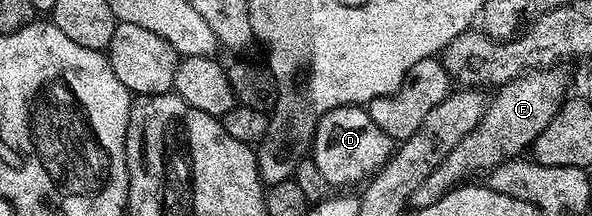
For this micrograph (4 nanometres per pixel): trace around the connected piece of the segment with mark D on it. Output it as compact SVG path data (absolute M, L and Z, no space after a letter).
M342 105L329 111L315 125L315 139L310 152L317 171L332 186L347 185L350 181L366 182L383 164L391 158L393 142L377 123L367 114L366 108L358 105Z

